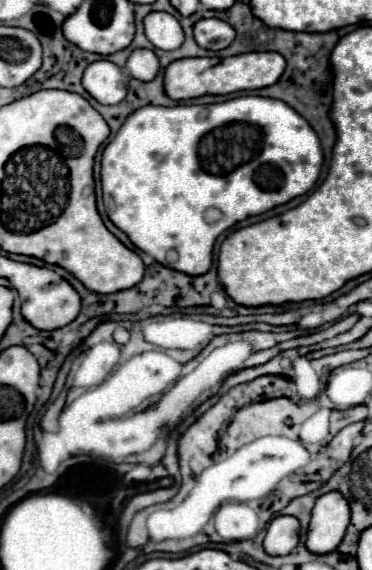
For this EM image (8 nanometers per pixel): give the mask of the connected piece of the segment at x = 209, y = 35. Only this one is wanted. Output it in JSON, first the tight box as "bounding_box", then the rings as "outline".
{"bounding_box":[195,19,235,51],"outline":[[[201,19],[195,23],[195,41],[211,51],[221,51],[229,47],[235,35],[235,29],[221,19]]]}

